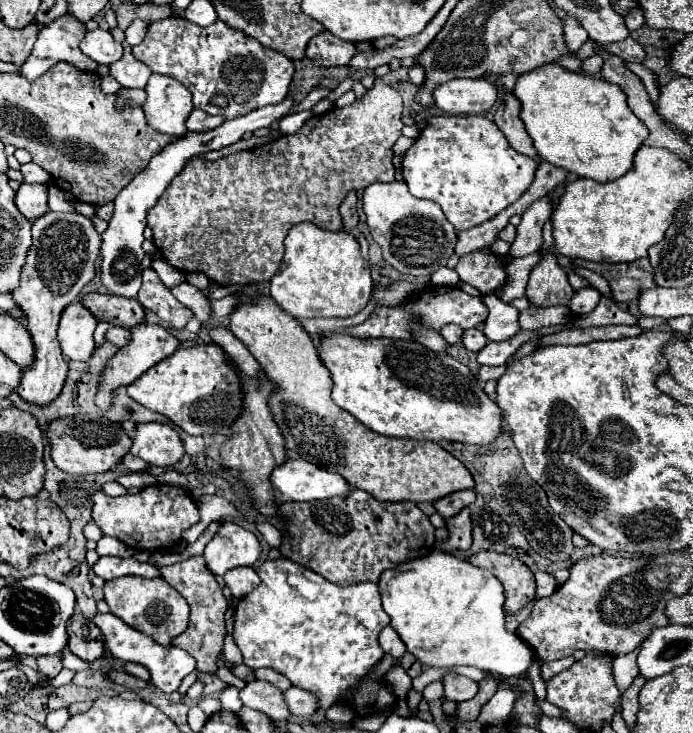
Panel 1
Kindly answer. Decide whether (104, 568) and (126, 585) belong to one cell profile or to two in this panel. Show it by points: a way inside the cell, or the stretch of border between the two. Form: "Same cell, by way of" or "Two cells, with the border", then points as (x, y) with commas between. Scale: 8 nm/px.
Two cells, with the border (105, 582), (108, 582), (108, 580), (115, 580), (116, 578), (120, 578), (120, 576), (129, 575), (143, 576), (144, 578), (161, 577)

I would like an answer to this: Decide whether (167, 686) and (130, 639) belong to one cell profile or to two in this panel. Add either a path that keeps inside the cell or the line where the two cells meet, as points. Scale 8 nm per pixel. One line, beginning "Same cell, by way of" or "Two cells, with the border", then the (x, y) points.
Same cell, by way of (164, 687), (157, 668), (128, 652)

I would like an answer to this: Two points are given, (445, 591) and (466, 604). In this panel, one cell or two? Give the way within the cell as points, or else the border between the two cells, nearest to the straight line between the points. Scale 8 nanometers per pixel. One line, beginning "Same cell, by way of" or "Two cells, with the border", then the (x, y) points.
Same cell, by way of (453, 596)

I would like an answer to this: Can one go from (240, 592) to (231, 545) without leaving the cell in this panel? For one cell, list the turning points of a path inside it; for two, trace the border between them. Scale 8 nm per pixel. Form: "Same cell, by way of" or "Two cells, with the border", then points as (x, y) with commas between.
Two cells, with the border (222, 577), (228, 570), (231, 570), (232, 568), (249, 565), (256, 566)

